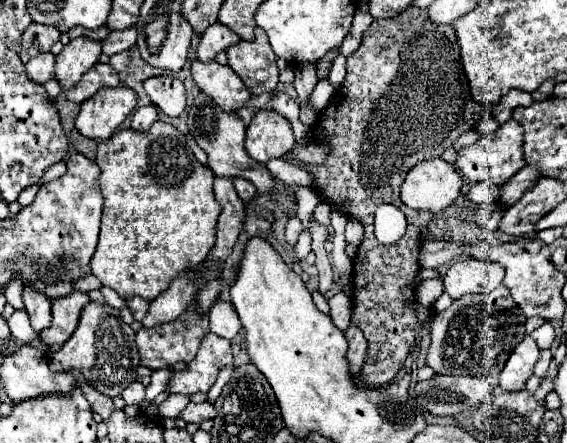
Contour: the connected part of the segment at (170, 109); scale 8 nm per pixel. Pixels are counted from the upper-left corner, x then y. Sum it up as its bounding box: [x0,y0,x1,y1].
[143,76,185,116]

